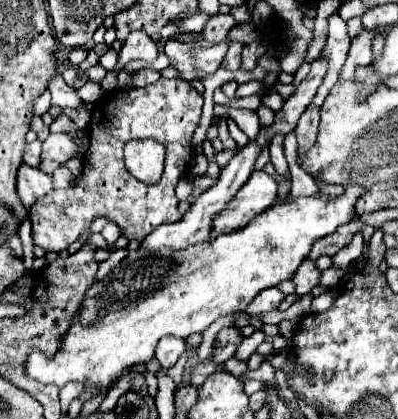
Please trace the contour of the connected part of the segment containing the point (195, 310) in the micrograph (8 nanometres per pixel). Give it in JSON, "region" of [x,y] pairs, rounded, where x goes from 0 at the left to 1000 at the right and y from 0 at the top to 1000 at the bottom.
{"region":[[[872,442],[857,470],[796,465],[796,470],[741,470],[741,475],[696,475],[681,499],[666,499],[641,518],[621,542],[585,551],[575,561],[545,566],[535,580],[500,580],[480,594],[455,599],[394,599],[394,604],[354,604],[314,613],[299,637],[289,637],[264,671],[224,685],[198,752],[204,761],[168,790],[158,809],[158,838],[148,838],[133,857],[118,857],[103,838],[83,838],[63,866],[63,885],[78,905],[103,914],[138,914],[143,924],[163,924],[178,909],[239,909],[239,928],[229,938],[209,938],[204,952],[229,952],[254,924],[279,924],[279,909],[329,871],[364,866],[384,852],[389,828],[405,804],[435,800],[470,809],[485,795],[510,795],[535,766],[560,752],[616,742],[621,728],[656,699],[661,690],[691,685],[721,666],[731,666],[746,637],[771,618],[786,575],[802,566],[842,556],[847,542],[877,532],[887,523],[892,484],[907,470],[907,442]]]}

